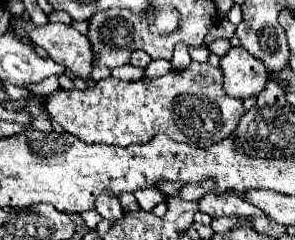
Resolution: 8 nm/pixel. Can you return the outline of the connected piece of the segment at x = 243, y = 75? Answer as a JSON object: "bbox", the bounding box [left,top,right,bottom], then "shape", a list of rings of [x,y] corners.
{"bbox":[222,47,268,99],"shape":[[[232,47],[222,59],[224,91],[236,99],[248,99],[260,95],[268,81],[268,71],[260,59],[254,59],[246,49]]]}

